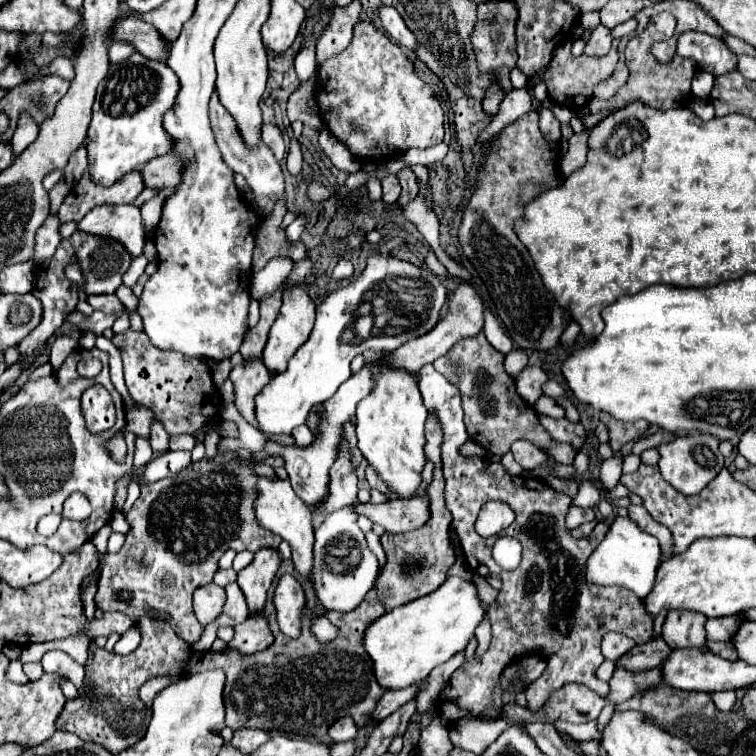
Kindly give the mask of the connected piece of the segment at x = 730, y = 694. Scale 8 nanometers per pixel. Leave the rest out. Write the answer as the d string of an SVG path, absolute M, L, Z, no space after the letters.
M716 691L710 697L716 703L716 707L722 709L722 711L730 711L734 707L734 701L736 701L736 693L734 691Z

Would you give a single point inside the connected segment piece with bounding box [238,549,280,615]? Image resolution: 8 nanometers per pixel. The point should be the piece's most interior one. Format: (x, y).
(255, 580)

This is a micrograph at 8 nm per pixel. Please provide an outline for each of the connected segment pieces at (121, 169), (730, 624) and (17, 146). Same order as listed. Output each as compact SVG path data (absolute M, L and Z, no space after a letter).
M134 53L122 63L110 63L106 79L98 85L88 129L88 165L94 183L106 187L130 171L142 169L150 159L172 151L174 139L166 135L162 121L164 113L174 107L178 91L180 81L176 73L162 61Z
M726 615L706 621L706 637L716 641L730 641L742 623L740 615Z
M22 111L22 115L18 117L18 127L14 131L14 137L12 137L12 149L14 149L14 155L22 153L38 135L38 125L36 121L26 113Z

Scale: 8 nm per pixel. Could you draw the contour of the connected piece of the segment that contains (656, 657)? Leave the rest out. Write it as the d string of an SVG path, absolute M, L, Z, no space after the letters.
M662 635L650 639L648 643L636 645L634 649L630 649L630 653L622 655L622 659L616 665L624 665L630 671L644 671L650 667L660 667L664 659L668 659L668 655L674 649L670 645L666 645L666 641L662 639Z

